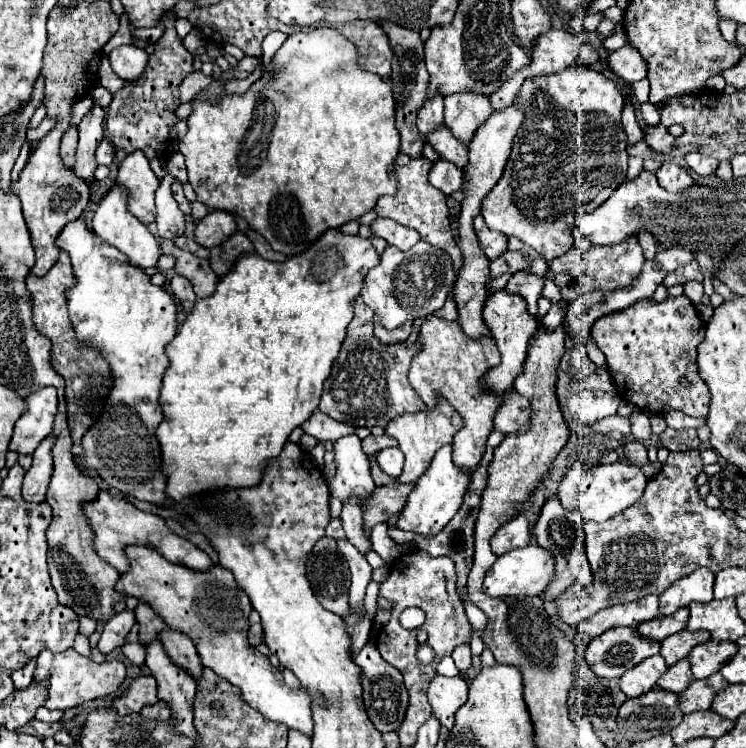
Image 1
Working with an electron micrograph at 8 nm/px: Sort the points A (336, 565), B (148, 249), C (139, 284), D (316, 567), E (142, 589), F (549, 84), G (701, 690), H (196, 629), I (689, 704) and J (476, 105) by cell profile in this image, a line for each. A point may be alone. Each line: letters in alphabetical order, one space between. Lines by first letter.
A D
B
C
E H
F
G I
J

